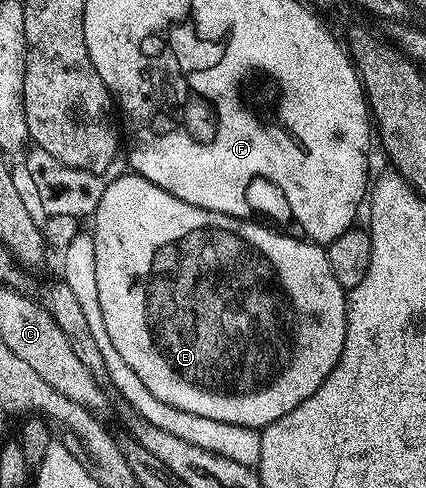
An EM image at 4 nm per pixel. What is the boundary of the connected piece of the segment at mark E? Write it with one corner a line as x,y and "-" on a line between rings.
136,173
109,179
99,201
97,211
91,216
91,234
95,241
95,282
99,285
99,309
103,309
103,322
111,336
111,345
119,357
135,372
135,377
167,405
187,413
199,413
199,417
211,417
214,421
227,421
231,425
263,429
279,417
291,413
337,367
345,344
346,288
335,281
326,252
318,244
305,239
280,235
272,227
261,227
244,219
236,219
223,213
199,209
147,181

